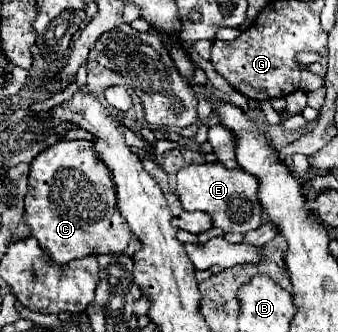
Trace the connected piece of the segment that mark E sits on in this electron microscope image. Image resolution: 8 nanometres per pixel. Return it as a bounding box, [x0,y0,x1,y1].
[175,163,263,233]

